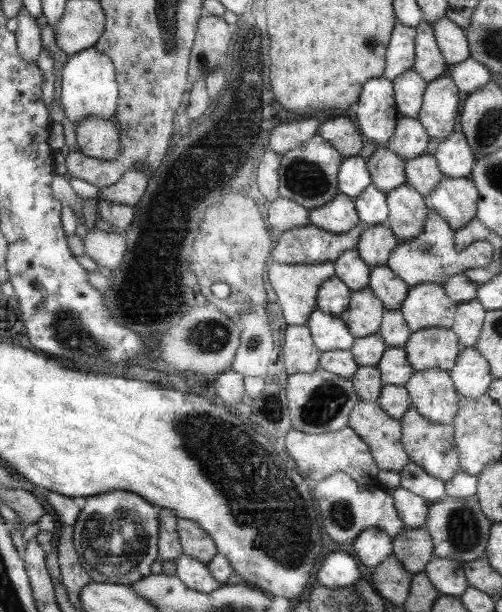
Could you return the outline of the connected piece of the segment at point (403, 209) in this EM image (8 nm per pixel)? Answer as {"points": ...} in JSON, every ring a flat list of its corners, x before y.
{"points":[[407,184,387,192,387,204,390,206,390,219,386,225,395,232,401,242,410,243,423,232,426,227,426,198]]}

